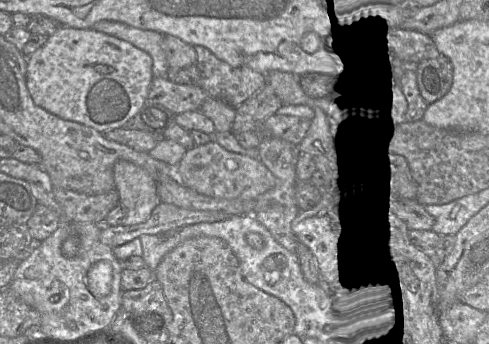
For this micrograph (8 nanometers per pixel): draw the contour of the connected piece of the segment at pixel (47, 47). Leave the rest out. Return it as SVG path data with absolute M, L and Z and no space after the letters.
M60 27L26 61L26 85L37 106L61 119L91 127L102 134L124 127L141 110L154 79L152 58L145 51L93 28Z

